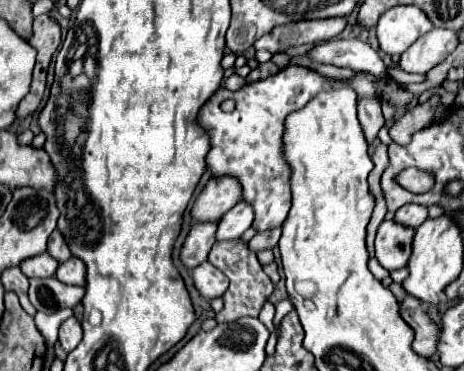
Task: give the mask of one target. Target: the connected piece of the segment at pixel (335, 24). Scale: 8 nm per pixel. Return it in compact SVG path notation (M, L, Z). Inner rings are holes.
M329 17L313 21L297 21L279 25L255 41L255 49L267 49L271 53L287 51L289 47L305 43L321 43L337 37L347 25L347 17Z

